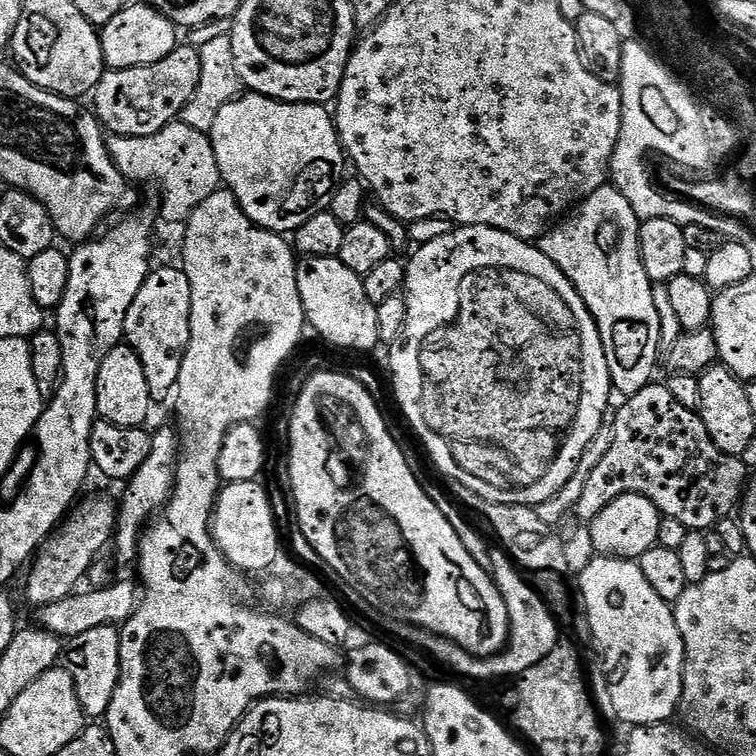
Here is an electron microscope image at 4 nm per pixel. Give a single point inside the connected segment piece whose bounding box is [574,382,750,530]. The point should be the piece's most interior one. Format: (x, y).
(661, 450)

